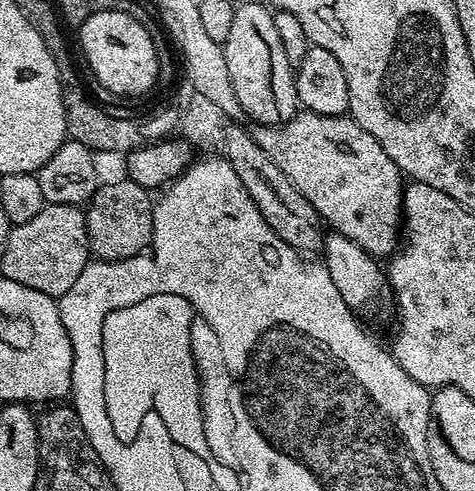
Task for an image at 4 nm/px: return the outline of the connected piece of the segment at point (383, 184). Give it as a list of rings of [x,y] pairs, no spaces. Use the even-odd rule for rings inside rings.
[[[301,110],[292,116],[290,121],[274,127],[257,126],[255,139],[266,156],[282,169],[282,173],[297,187],[302,196],[310,201],[325,224],[333,232],[350,237],[366,253],[373,257],[388,257],[397,250],[398,236],[402,231],[402,208],[404,206],[405,176],[390,161],[390,157],[348,115],[319,115],[313,111]]]

